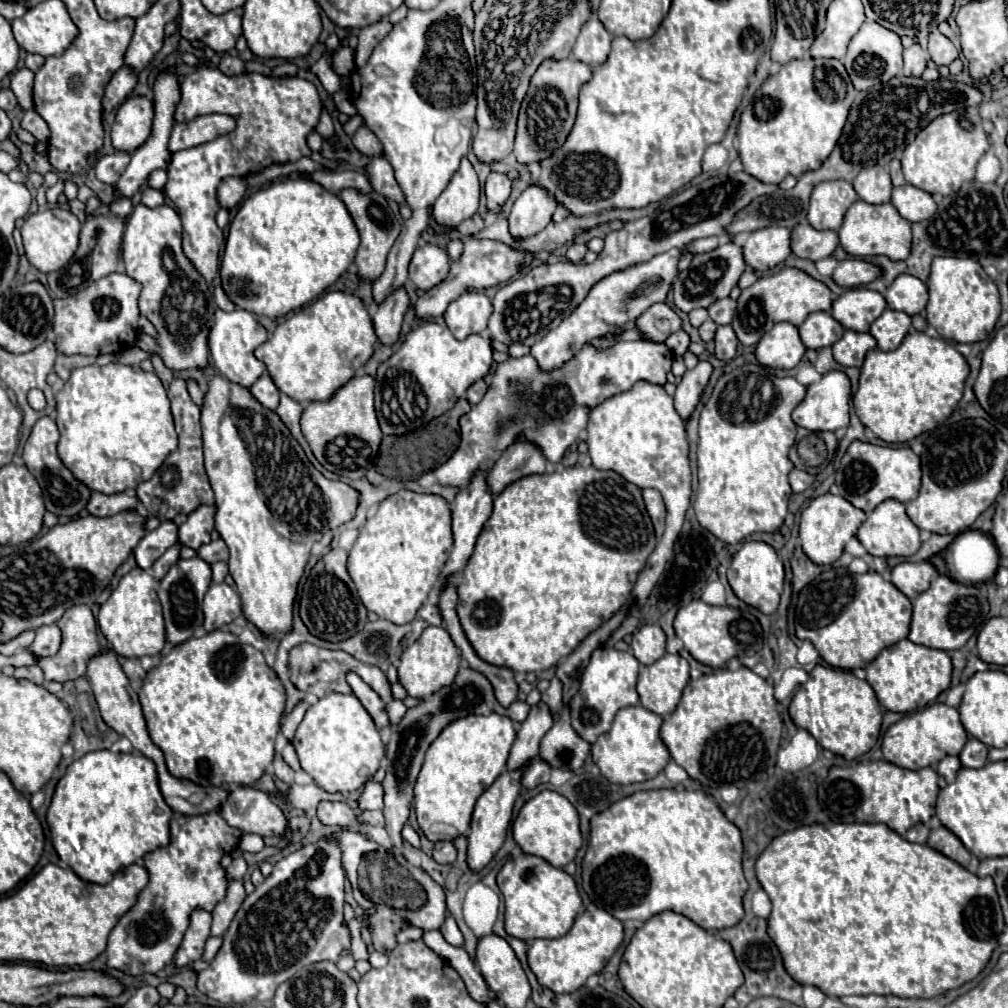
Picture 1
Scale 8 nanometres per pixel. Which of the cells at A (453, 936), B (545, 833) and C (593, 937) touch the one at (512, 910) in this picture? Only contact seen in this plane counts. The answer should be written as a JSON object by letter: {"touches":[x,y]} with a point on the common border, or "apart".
{"A":"apart","B":{"touches":[541,857]},"C":{"touches":[555,937]}}

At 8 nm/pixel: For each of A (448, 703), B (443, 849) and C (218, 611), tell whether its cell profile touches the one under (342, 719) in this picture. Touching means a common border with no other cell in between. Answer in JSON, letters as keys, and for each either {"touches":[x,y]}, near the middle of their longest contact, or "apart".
{"A":{"touches":[383,757]},"B":"apart","C":"apart"}

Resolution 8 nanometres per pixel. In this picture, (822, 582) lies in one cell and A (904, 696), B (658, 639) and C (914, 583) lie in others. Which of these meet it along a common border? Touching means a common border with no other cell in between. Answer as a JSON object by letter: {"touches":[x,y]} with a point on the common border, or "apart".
{"A":{"touches":[883,649]},"B":"apart","C":{"touches":[901,591]}}

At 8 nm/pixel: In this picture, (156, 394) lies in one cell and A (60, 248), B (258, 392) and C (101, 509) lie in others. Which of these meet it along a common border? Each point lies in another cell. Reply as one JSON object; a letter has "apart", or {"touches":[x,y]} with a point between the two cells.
{"A":"apart","B":"apart","C":{"touches":[111,493]}}

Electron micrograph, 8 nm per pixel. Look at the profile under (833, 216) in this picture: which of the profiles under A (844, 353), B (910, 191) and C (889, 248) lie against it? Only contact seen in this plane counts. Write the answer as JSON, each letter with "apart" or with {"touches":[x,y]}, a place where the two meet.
{"A":"apart","B":"apart","C":{"touches":[845,214]}}

